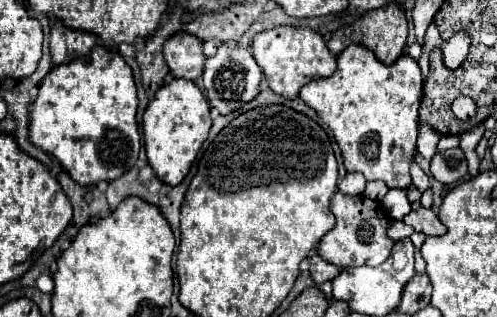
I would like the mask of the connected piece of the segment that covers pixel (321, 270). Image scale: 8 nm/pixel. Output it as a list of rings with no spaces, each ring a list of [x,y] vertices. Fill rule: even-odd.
[[[314,253],[310,257],[310,275],[312,275],[316,285],[322,285],[324,281],[332,281],[338,273],[340,273],[340,269],[330,265],[330,263],[326,263],[318,253]]]

